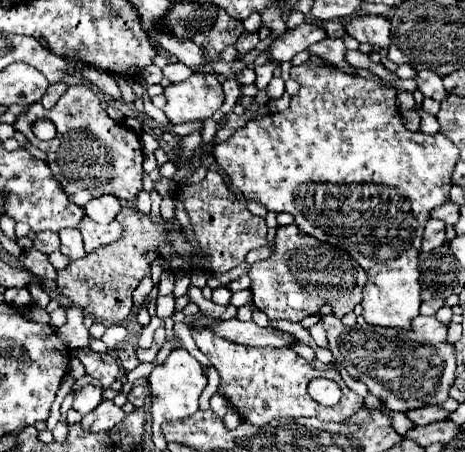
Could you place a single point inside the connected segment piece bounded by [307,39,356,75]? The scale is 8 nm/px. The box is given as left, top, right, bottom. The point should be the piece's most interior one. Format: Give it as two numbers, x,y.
331,50

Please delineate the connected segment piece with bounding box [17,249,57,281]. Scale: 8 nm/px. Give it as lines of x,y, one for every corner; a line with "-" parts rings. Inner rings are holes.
31,249
31,251
25,251
19,259
17,259
29,273
35,273
39,279
43,281
55,281
57,277
57,271
53,269
53,265
49,263
47,255
45,253
39,253
37,249

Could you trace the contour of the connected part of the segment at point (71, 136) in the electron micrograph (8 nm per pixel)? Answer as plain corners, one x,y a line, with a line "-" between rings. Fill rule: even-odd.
71,85
67,89
67,93
57,101
57,105
49,111
45,111
45,107
39,105
31,105
27,113
23,113
17,123
15,129
21,131
29,143
33,143
35,147
43,149
47,153
47,165
51,167
55,179
63,185
63,191
67,193
69,201
83,207
87,201
101,197
101,195
115,195
117,199
125,199
125,201
137,201
137,195
143,189
143,149
141,149
141,141
137,137
135,131
131,131
129,127
125,127
119,121
113,121
107,111
99,105
97,95
93,93
91,87
87,85
-
37,119
49,119
53,121
53,125
57,127
57,135
51,141
41,141
33,135
31,127

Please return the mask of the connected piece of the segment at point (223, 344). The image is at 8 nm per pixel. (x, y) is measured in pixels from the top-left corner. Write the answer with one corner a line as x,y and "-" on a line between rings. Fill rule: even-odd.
197,325
191,327
195,345
209,357
213,367
219,371
221,387
219,393
229,399
237,409
241,419
251,421
253,425
267,425
271,419
281,417
319,417
327,421
347,421
363,407
363,397
353,393
337,371
319,371
313,369
309,361
299,357
293,349
271,349
271,347
247,347
227,341
225,337
213,333
211,329
-
313,377
333,379
341,387
341,401
335,407
325,407
313,401
307,393
307,383

